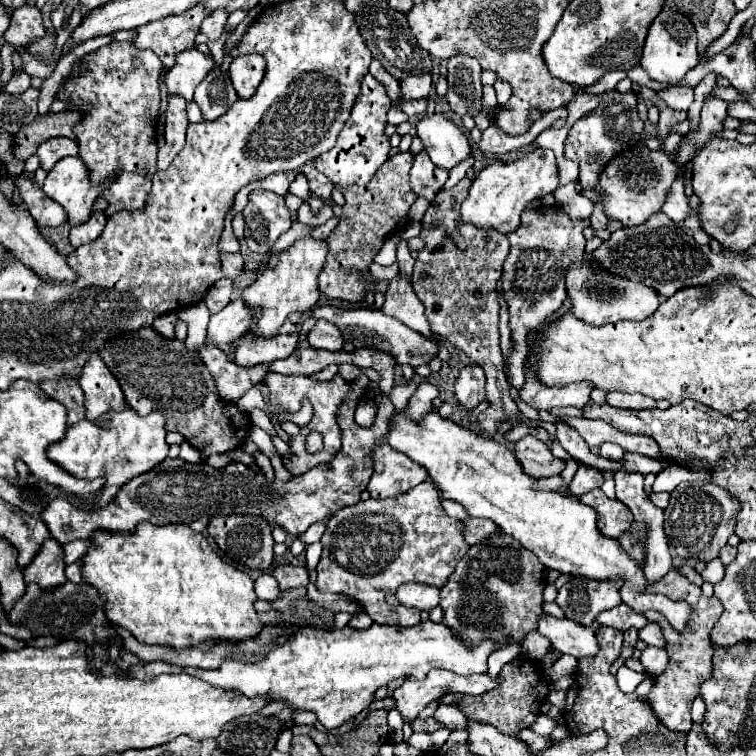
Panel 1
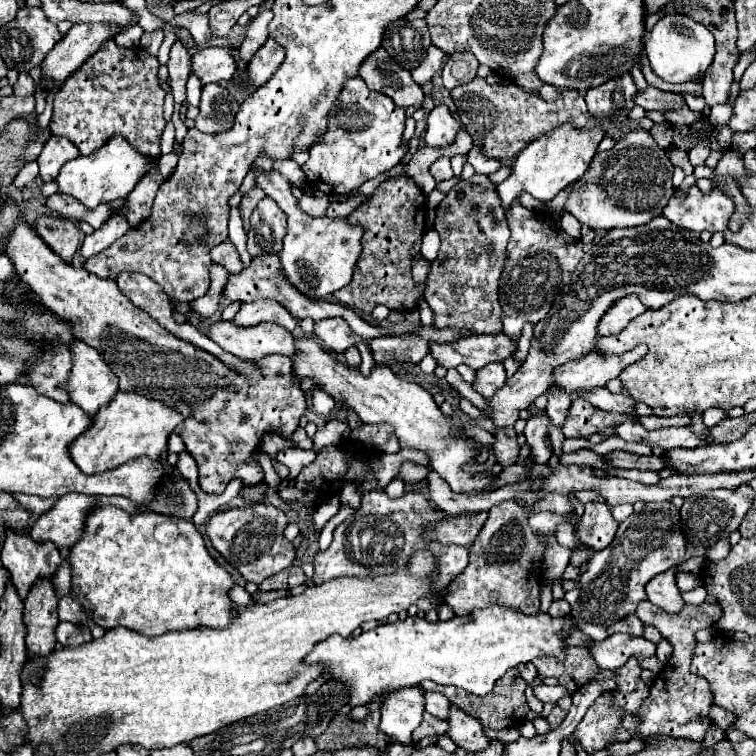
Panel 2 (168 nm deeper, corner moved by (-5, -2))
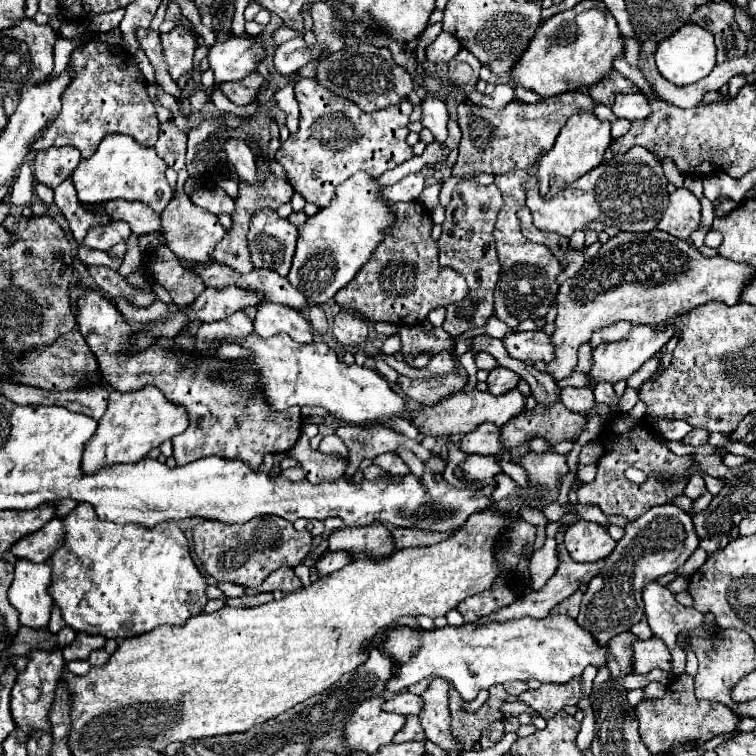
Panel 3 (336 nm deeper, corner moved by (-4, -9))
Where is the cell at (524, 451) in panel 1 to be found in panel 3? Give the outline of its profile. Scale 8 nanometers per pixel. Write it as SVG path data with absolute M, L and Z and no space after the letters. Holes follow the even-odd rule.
M481 423L477 431L471 431L469 435L463 435L459 441L459 449L463 453L477 453L477 455L497 455L501 453L501 435L499 427L493 427L493 423Z

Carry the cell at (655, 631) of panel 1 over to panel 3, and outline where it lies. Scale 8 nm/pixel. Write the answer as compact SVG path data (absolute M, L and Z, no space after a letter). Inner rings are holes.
M643 617L639 623L635 623L631 629L629 629L633 635L637 635L639 639L649 639L649 637L653 637L653 633L651 633L651 629L649 629L649 625L647 625L647 619Z

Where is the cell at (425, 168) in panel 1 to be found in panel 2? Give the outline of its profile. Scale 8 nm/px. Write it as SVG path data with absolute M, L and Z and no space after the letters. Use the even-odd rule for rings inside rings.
M442 156L438 158L432 166L430 166L430 174L434 176L436 182L442 182L442 180L450 180L454 174L452 174L452 168L450 168L450 158Z

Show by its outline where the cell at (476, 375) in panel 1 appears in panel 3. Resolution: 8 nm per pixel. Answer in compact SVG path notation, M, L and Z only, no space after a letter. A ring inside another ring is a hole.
M495 367L491 373L489 373L489 379L487 379L487 385L489 385L489 393L491 395L501 395L505 391L511 391L513 387L519 385L519 379L517 373L513 373L511 369L505 369L505 367Z

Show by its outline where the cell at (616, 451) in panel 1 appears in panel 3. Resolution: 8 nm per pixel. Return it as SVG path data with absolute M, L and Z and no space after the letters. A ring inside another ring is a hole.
M651 583L649 587L645 587L645 591L643 591L643 601L645 601L645 613L647 613L647 621L649 621L649 627L651 627L653 635L659 637L671 651L671 672L676 676L683 674L685 672L686 653L676 644L677 635L679 635L681 631L690 632L693 629L697 629L697 627L703 627L703 629L707 629L707 631L717 631L717 629L719 629L717 623L705 625L705 615L703 615L703 613L699 613L699 611L693 609L693 607L683 607L683 605L679 605L679 603L675 601L673 593L671 593L667 587L659 585L659 583Z

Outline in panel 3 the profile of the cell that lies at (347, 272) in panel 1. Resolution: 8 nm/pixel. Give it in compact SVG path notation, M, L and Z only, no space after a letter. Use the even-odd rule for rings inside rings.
M395 203L397 223L387 231L385 241L377 247L369 263L357 271L353 283L343 287L335 301L343 309L361 313L369 321L387 321L395 325L419 325L431 309L447 307L467 295L467 283L457 271L439 265L437 241L431 239L433 219L429 209L419 203Z

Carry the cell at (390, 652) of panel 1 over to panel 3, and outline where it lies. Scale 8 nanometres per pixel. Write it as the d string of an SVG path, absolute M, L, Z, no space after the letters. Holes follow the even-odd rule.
M547 615L543 619L523 617L523 619L505 621L505 623L487 623L477 627L473 623L465 623L461 627L443 627L443 629L421 631L421 633L409 627L403 627L389 633L389 637L383 643L383 651L389 653L389 657L397 663L397 671L399 671L399 675L387 683L387 691L399 693L425 677L443 677L455 685L455 689L465 701L473 701L481 689L489 689L491 685L507 683L507 681L537 679L541 683L563 685L579 677L587 665L603 667L607 663L607 653L609 653L605 645L599 645L593 639L593 635L589 635L589 631L579 627L577 621L567 615Z

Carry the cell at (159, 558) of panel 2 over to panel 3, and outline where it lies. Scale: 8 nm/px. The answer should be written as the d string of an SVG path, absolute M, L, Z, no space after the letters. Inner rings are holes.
M79 503L63 519L65 535L63 545L51 553L51 585L49 595L61 609L65 623L89 635L103 635L107 639L127 639L161 625L183 625L187 619L197 615L207 603L205 587L207 579L199 573L191 559L189 543L175 521L165 521L153 529L141 525L119 525L101 521L93 515L89 503Z

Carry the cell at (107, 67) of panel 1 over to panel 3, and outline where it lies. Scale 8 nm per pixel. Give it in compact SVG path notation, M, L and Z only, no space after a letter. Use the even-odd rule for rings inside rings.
M89 41L73 49L71 63L77 71L77 79L73 79L73 83L65 89L65 95L61 97L63 107L57 119L53 119L45 133L33 143L35 151L53 145L73 145L81 151L81 157L87 159L97 151L103 137L111 133L129 135L147 147L155 145L159 121L155 105L147 95L147 81L133 55L129 55L121 45Z

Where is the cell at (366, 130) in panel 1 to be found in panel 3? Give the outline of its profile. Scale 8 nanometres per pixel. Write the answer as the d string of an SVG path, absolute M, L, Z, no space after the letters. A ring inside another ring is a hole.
M301 79L295 85L295 97L301 109L299 129L295 135L289 135L275 159L283 165L291 187L307 203L315 203L323 209L333 199L335 187L357 171L367 171L369 175L379 177L387 169L393 169L413 157L413 149L405 143L409 133L407 123L413 111L409 101L375 113L363 113L355 103L333 95L313 79Z

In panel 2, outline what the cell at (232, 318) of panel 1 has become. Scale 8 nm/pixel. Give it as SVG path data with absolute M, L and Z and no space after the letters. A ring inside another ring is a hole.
M274 300L242 302L242 306L232 322L236 322L238 326L246 326L246 328L260 324L260 322L276 322L290 332L294 332L298 326L298 320L294 316L290 316L290 312L286 312L286 308L282 308Z

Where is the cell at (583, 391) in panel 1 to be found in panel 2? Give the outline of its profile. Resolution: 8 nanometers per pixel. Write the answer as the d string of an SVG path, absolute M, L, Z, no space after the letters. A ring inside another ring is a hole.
M640 344L626 354L604 356L598 352L590 352L580 360L572 360L570 364L558 366L554 370L554 388L566 390L568 396L578 396L578 392L590 392L594 388L606 386L608 380L616 378L622 368L640 360L646 354L646 346Z

